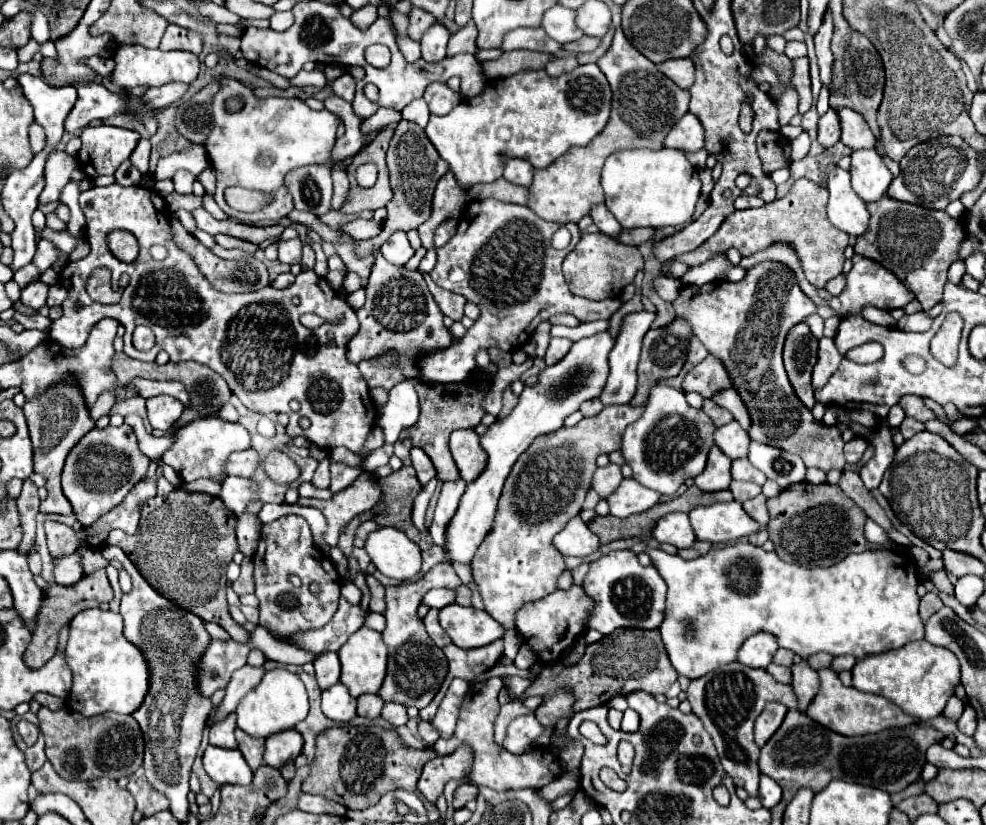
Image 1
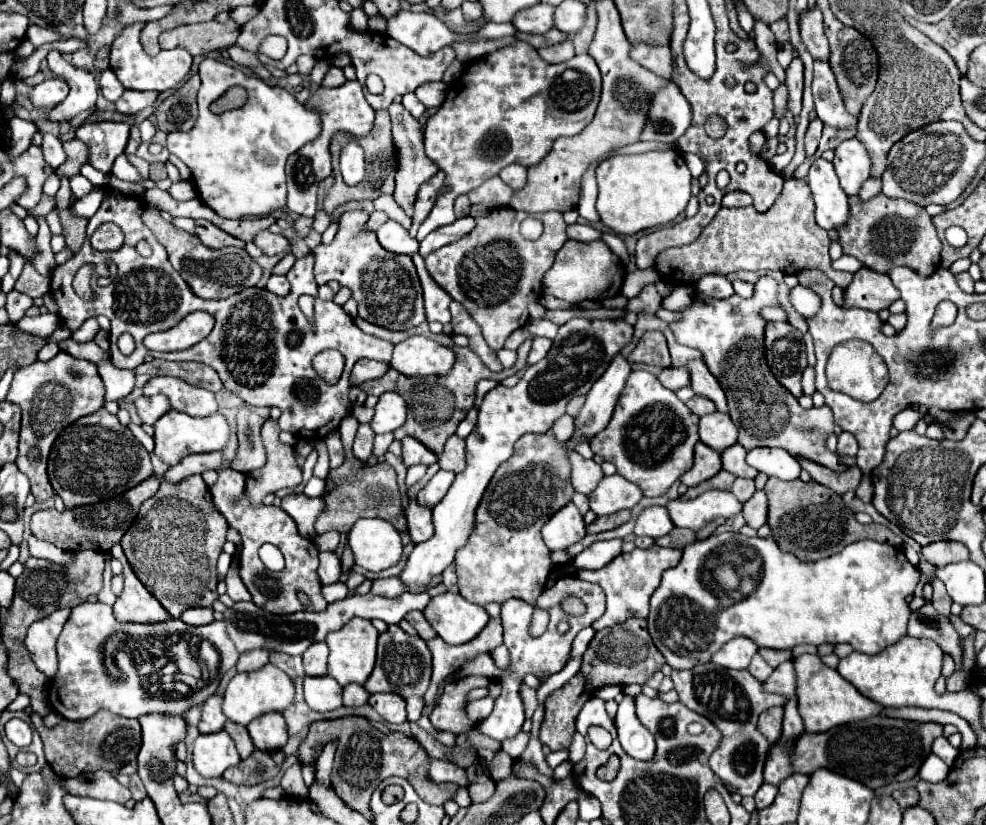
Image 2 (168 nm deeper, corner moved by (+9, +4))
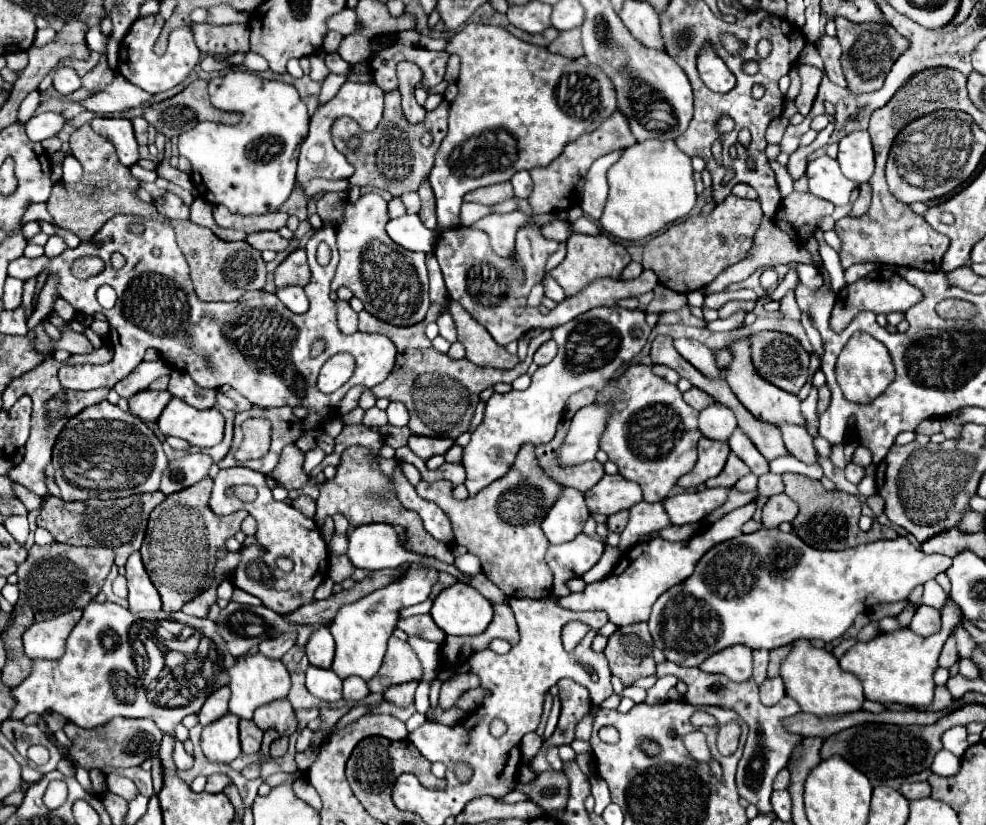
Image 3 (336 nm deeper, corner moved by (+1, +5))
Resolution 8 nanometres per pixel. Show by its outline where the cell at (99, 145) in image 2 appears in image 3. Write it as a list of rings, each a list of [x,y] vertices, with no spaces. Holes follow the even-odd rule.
[[[95,117],[91,121],[91,127],[101,137],[109,139],[117,147],[117,155],[123,165],[131,167],[139,161],[137,153],[137,141],[129,119],[115,119],[115,117]]]

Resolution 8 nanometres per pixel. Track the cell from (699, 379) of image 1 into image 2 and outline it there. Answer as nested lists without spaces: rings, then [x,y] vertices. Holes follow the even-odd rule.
[[[681,366],[681,368],[667,368],[667,370],[663,370],[659,374],[659,382],[665,388],[669,388],[669,390],[675,392],[675,390],[681,390],[681,388],[689,386],[691,374],[689,374],[689,370],[685,366]]]

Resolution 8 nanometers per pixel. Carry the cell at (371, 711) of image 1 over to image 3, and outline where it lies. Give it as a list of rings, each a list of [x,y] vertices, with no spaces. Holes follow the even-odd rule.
[[[361,677],[343,679],[343,699],[345,701],[361,701],[369,695],[367,683]]]

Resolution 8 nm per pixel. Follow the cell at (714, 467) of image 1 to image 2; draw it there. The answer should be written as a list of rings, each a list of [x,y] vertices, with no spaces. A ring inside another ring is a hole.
[[[697,442],[695,444],[695,464],[679,480],[685,486],[697,486],[697,484],[713,478],[715,474],[719,474],[719,470],[721,470],[721,456],[719,456],[719,452],[715,452],[713,448],[705,446],[703,442]]]

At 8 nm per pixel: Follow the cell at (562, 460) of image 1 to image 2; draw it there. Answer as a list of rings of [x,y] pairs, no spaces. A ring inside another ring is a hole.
[[[551,430],[545,434],[525,434],[517,440],[513,456],[497,468],[493,482],[489,482],[489,490],[485,492],[485,498],[477,508],[475,530],[469,536],[467,546],[457,550],[455,554],[459,592],[463,598],[467,598],[477,606],[487,606],[491,602],[503,604],[509,598],[535,602],[541,590],[545,590],[545,582],[553,570],[553,562],[551,550],[545,546],[541,538],[541,528],[553,514],[557,514],[557,510],[561,510],[571,500],[575,492],[569,480],[571,474],[569,452],[575,450],[577,442],[581,442],[581,434],[577,434],[577,430],[565,444],[561,444]]]

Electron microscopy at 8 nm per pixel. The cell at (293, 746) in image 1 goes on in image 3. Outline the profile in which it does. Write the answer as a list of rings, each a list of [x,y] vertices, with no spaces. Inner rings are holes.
[[[287,699],[271,701],[269,705],[261,705],[261,709],[257,707],[253,721],[259,729],[263,729],[263,731],[275,729],[281,737],[293,735],[297,729],[297,717]]]

